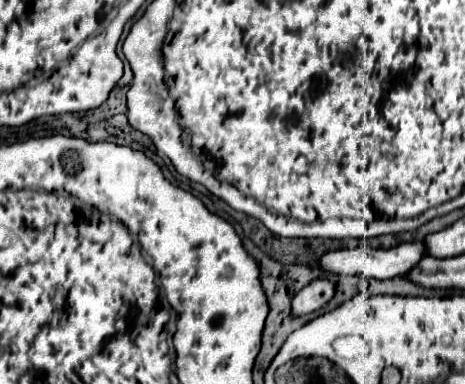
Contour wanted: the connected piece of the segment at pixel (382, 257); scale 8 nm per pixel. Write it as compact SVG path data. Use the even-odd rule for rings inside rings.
M400 243L392 249L372 249L372 247L356 247L356 249L338 249L322 255L322 259L316 263L318 269L324 273L334 275L362 275L366 279L392 279L408 273L420 259L424 257L424 245L422 243Z

